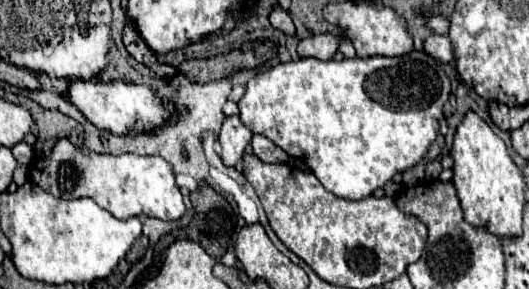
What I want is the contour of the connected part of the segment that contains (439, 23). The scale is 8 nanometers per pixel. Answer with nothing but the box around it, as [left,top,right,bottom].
[428,17,448,37]

